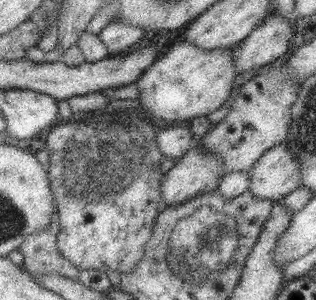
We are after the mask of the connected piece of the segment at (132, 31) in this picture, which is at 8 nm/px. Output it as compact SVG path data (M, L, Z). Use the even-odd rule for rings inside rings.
M111 21L100 30L98 35L109 55L119 54L135 46L145 36L145 29Z

